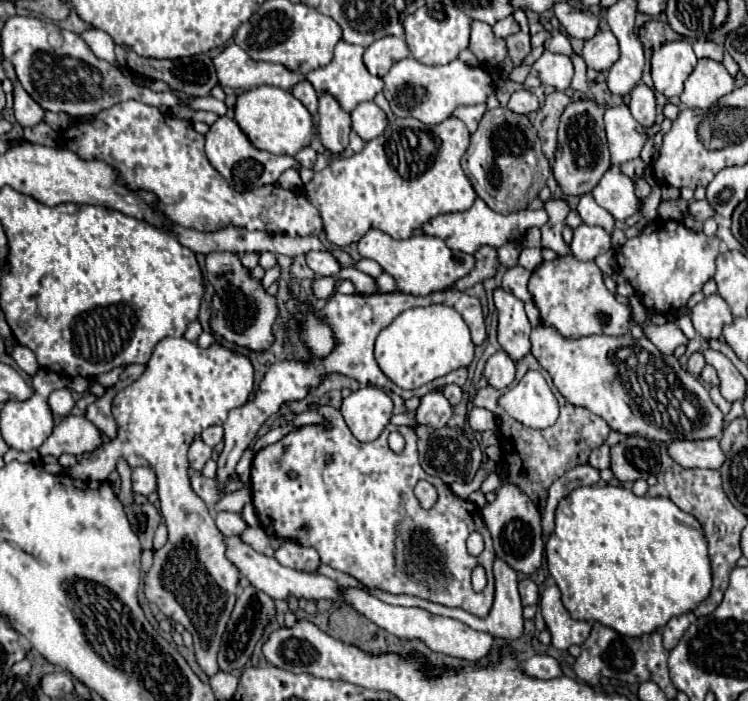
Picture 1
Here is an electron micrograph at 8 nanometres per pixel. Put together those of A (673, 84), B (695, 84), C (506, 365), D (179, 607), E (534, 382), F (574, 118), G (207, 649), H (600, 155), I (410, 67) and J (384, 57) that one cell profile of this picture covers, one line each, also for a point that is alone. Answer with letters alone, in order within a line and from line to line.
A
B
C
D G
E
F H
I
J

